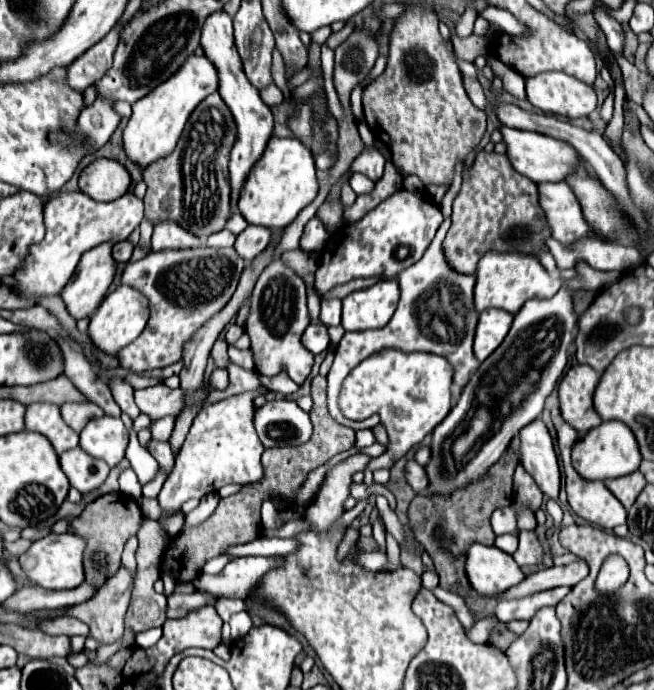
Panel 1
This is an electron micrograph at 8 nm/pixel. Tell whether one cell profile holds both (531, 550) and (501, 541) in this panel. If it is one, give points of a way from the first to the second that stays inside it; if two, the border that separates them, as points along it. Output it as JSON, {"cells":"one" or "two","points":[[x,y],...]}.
{"cells":"two","points":[[513,555],[519,546],[519,538],[517,533]]}

